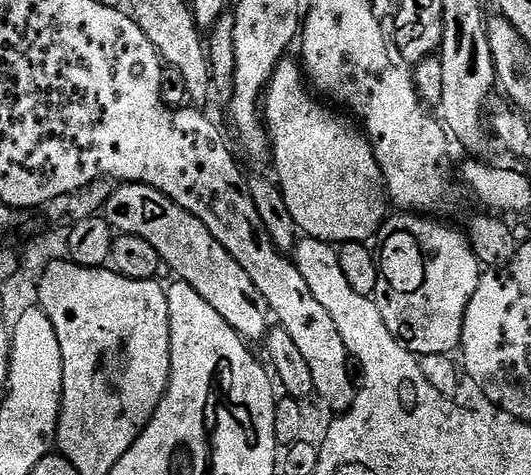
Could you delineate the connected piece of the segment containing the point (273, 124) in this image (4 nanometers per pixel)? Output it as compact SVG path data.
M288 56L277 64L271 83L268 84L261 99L261 115L269 135L269 154L272 159L275 157L274 177L277 179L277 185L283 193L283 199L296 227L306 237L332 244L366 243L378 235L379 228L385 221L383 173L379 171L375 153L366 133L361 132L360 127L350 121L342 122L334 114L334 109L326 110L318 102L320 99L309 89L300 63L296 59L294 62L293 58Z

